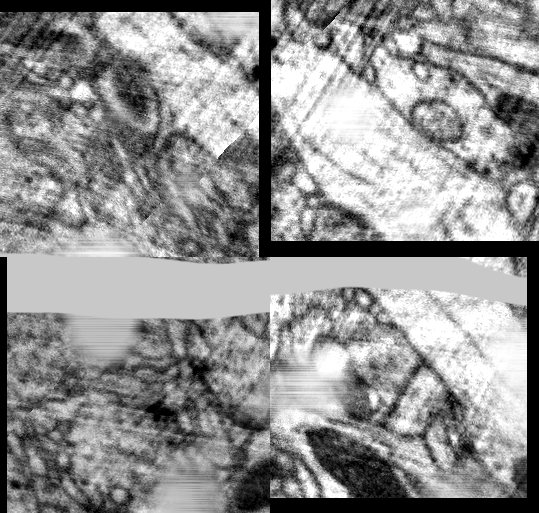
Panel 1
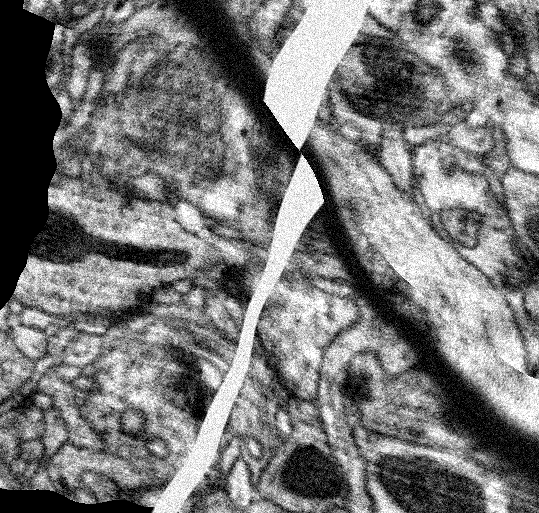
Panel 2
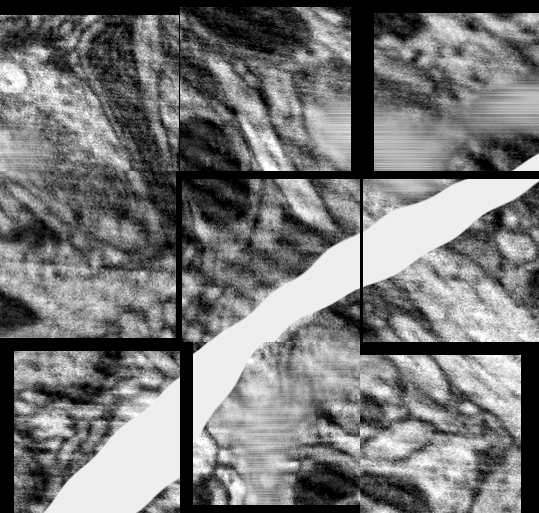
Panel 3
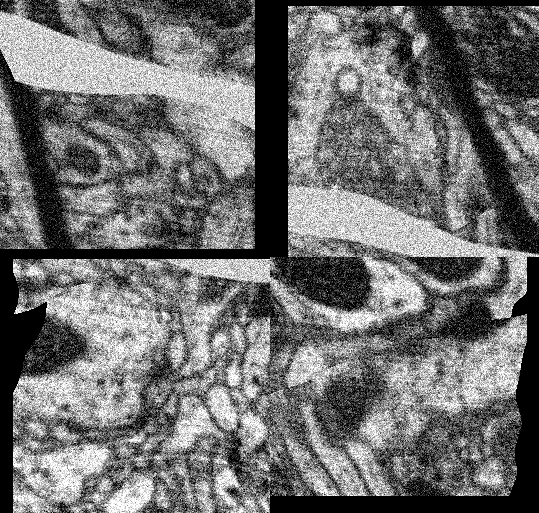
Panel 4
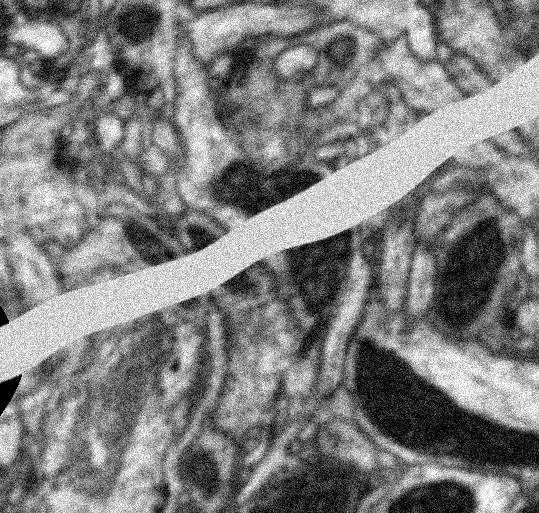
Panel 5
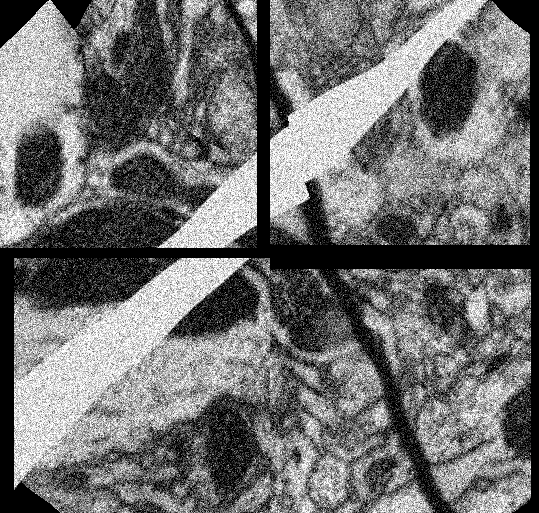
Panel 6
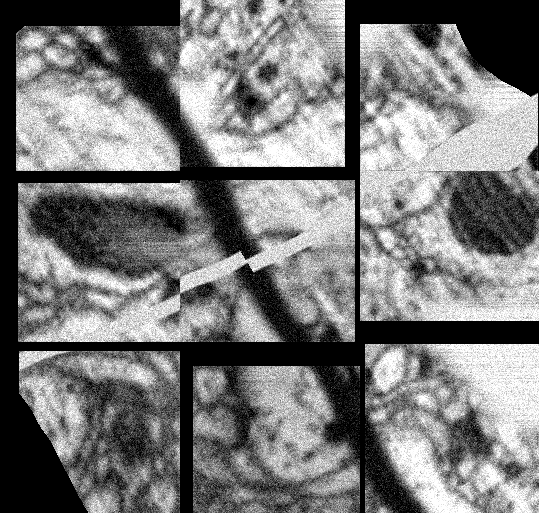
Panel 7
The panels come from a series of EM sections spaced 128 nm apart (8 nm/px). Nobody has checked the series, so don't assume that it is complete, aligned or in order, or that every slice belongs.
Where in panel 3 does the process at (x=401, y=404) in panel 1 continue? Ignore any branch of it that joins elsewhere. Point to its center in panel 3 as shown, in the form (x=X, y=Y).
(x=401, y=440)

